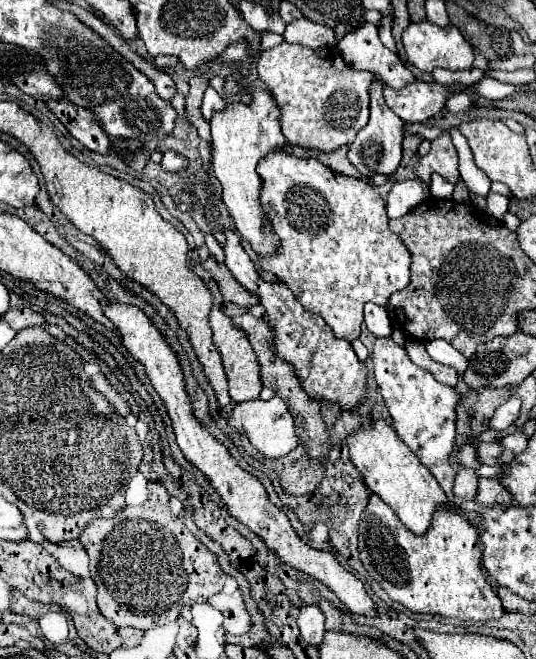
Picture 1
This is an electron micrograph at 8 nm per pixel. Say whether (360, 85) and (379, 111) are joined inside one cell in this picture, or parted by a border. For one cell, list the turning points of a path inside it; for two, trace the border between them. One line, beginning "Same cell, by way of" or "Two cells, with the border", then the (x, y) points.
Two cells, with the border (349, 146), (356, 138), (358, 131), (365, 127), (369, 121), (371, 86), (375, 79)

